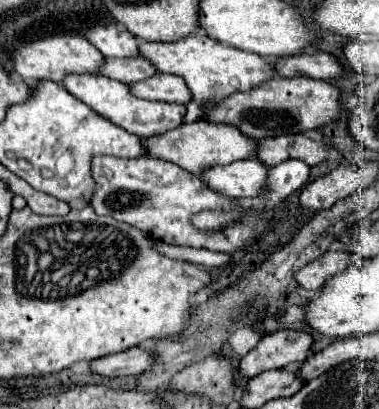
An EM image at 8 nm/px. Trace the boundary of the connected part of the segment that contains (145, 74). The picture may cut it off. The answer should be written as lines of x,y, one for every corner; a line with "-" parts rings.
141,55
131,57
131,59
107,59
105,65
101,67
101,75
109,79
117,79
127,85
145,81
153,77
153,73
157,73
157,69
149,65
147,59
141,59

